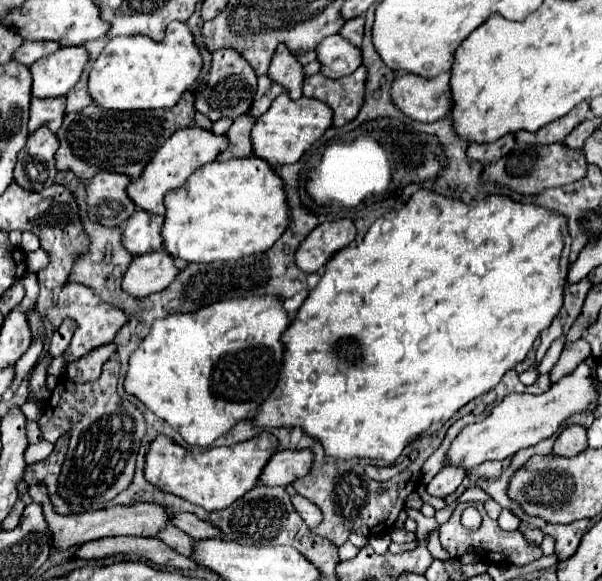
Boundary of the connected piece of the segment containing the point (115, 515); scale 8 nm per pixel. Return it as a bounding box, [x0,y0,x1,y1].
[28,484,172,550]

